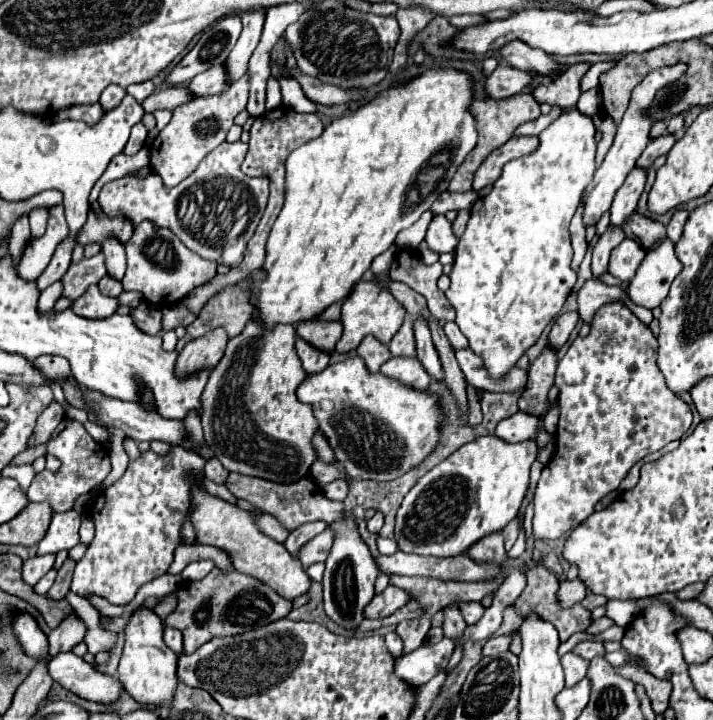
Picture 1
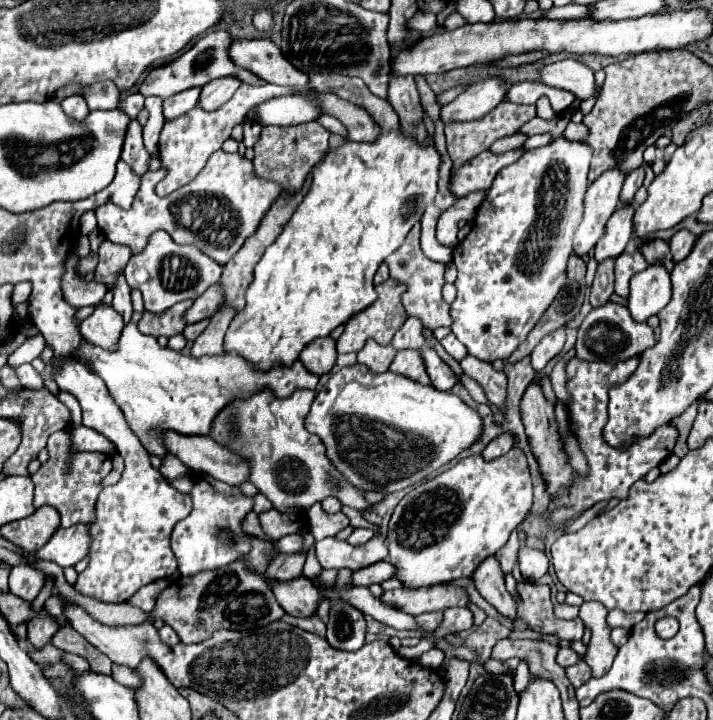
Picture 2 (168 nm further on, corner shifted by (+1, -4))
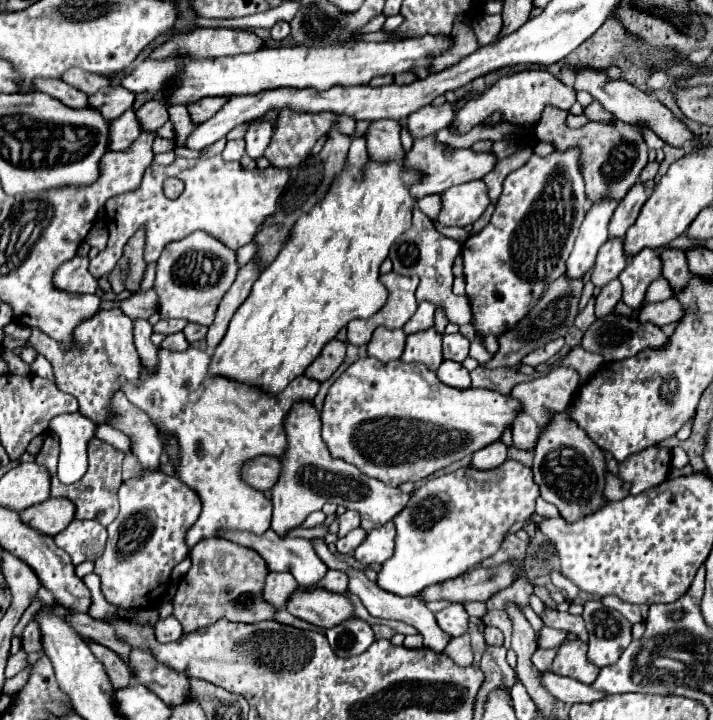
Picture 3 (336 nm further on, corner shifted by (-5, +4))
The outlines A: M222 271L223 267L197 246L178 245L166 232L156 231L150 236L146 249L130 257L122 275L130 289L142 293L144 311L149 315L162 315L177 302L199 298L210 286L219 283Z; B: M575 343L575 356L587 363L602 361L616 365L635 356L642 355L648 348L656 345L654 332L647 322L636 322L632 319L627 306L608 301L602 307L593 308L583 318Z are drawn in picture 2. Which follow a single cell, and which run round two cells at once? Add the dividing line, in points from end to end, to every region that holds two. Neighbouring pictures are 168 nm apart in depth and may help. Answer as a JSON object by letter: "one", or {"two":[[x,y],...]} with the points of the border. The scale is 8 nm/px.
{"A":"one","B":"one"}

